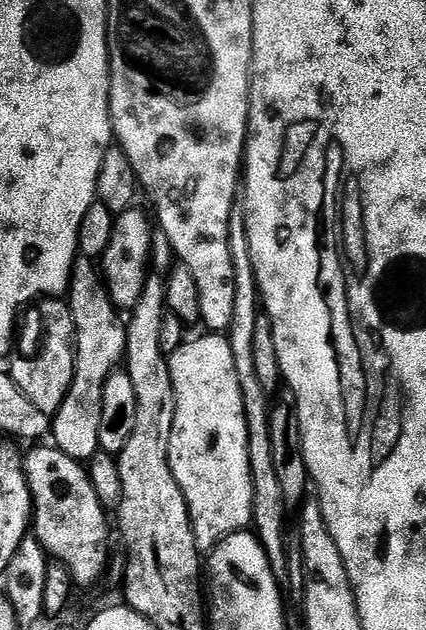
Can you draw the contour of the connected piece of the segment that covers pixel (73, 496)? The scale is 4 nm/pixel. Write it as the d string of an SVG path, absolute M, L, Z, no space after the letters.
M48 447L49 449L37 449L33 454L28 454L25 457L25 473L29 476L29 490L33 492L33 519L31 522L32 528L37 529L37 534L35 534L35 540L37 544L43 548L46 554L56 564L62 565L64 569L69 571L69 577L73 581L74 586L80 587L81 585L85 589L89 589L101 576L105 573L105 568L109 565L109 525L111 529L111 521L107 518L107 510L105 510L99 503L99 495L95 495L95 487L91 487L91 479L87 472L86 466L79 461L68 460L64 453L56 447Z

